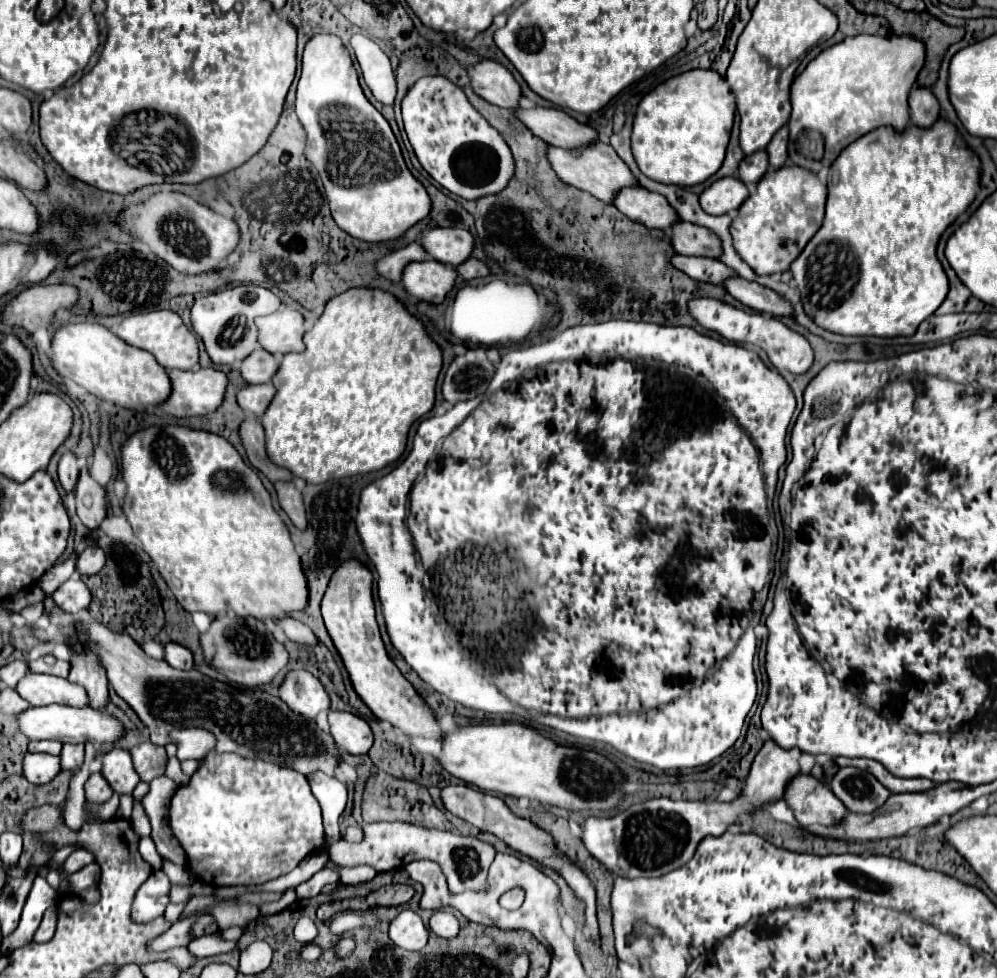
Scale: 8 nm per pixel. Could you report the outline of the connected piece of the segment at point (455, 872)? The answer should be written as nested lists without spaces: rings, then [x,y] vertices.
[[[377,822],[377,824],[365,824],[363,826],[363,840],[361,842],[347,842],[337,840],[327,852],[333,864],[349,868],[357,864],[373,866],[377,872],[387,872],[393,868],[401,868],[403,864],[409,864],[413,860],[433,860],[441,866],[449,890],[451,892],[465,892],[465,890],[477,890],[477,876],[487,876],[489,864],[495,858],[495,848],[491,844],[485,844],[477,838],[451,834],[447,830],[429,830],[423,826],[413,826],[405,822]]]

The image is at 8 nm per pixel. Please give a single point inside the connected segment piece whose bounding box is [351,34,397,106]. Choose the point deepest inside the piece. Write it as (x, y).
(375, 65)

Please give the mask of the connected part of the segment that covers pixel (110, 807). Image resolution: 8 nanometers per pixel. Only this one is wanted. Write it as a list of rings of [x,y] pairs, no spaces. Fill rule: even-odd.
[[[115,794],[109,802],[105,802],[105,804],[101,804],[101,806],[97,806],[97,804],[87,804],[89,806],[89,810],[93,810],[93,814],[97,816],[97,820],[91,820],[91,822],[105,822],[105,820],[111,820],[111,818],[115,818],[115,814],[117,814],[117,808],[119,808],[119,796]]]

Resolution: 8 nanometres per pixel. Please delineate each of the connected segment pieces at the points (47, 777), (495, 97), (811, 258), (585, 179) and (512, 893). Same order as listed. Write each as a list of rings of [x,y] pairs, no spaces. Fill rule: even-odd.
[[[25,754],[23,760],[23,776],[31,784],[47,784],[59,774],[59,758],[49,754]]]
[[[483,60],[475,64],[469,76],[473,90],[491,104],[497,104],[507,110],[517,110],[521,106],[521,86],[513,78],[513,74],[501,64],[493,60]]]
[[[939,118],[933,126],[929,128],[919,128],[919,126],[909,126],[905,132],[893,132],[893,128],[875,128],[873,132],[867,132],[853,144],[849,144],[839,158],[831,164],[829,176],[827,176],[827,210],[825,210],[825,220],[823,226],[817,230],[817,234],[807,242],[803,252],[793,260],[791,272],[797,282],[797,288],[801,292],[801,300],[805,304],[805,312],[825,330],[831,330],[835,334],[847,334],[847,336],[881,336],[881,338],[893,338],[893,336],[913,336],[913,332],[919,328],[919,324],[931,316],[941,302],[947,296],[949,282],[947,274],[937,258],[937,242],[945,228],[959,216],[963,214],[973,198],[979,192],[979,174],[981,174],[981,160],[979,156],[965,144],[963,136],[957,132],[957,128]]]
[[[597,140],[595,144],[591,144],[587,148],[577,148],[577,150],[549,146],[549,162],[563,182],[567,182],[569,186],[575,186],[579,190],[585,190],[585,192],[593,194],[595,198],[609,202],[609,204],[613,204],[613,200],[617,198],[621,188],[639,186],[635,176],[629,172],[629,166],[617,156],[613,146],[603,144],[601,140]]]
[[[509,890],[507,894],[503,894],[503,898],[499,898],[499,904],[503,906],[503,908],[507,908],[507,910],[515,910],[517,906],[521,906],[521,902],[523,902],[523,890]]]

